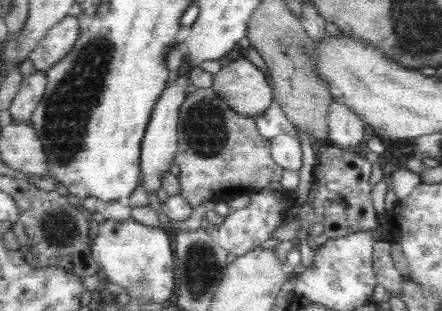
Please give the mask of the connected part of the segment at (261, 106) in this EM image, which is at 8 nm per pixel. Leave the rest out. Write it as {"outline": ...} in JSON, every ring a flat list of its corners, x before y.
{"outline":[[245,56,235,59,213,75,211,88,228,107,246,117,262,115,273,102,273,89]]}

